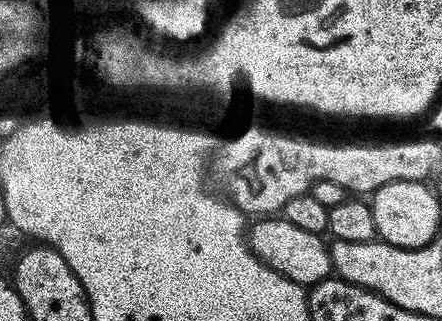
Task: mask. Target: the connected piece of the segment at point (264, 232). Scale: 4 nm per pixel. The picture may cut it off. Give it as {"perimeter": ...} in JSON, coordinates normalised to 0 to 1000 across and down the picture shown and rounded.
{"perimeter":[[[597,673],[559,707],[561,769],[584,810],[593,810],[620,847],[665,872],[679,891],[704,897],[731,866],[751,854],[751,813],[742,782],[744,757],[710,723],[690,723],[665,698],[656,698],[638,673]]]}

